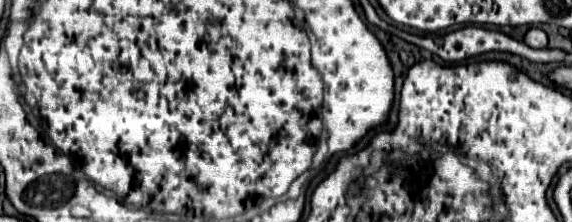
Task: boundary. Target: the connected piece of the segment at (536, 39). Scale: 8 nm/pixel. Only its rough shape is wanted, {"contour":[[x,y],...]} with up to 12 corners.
{"contour":[[533,27],[525,35],[525,43],[533,49],[547,47],[547,33]]}

